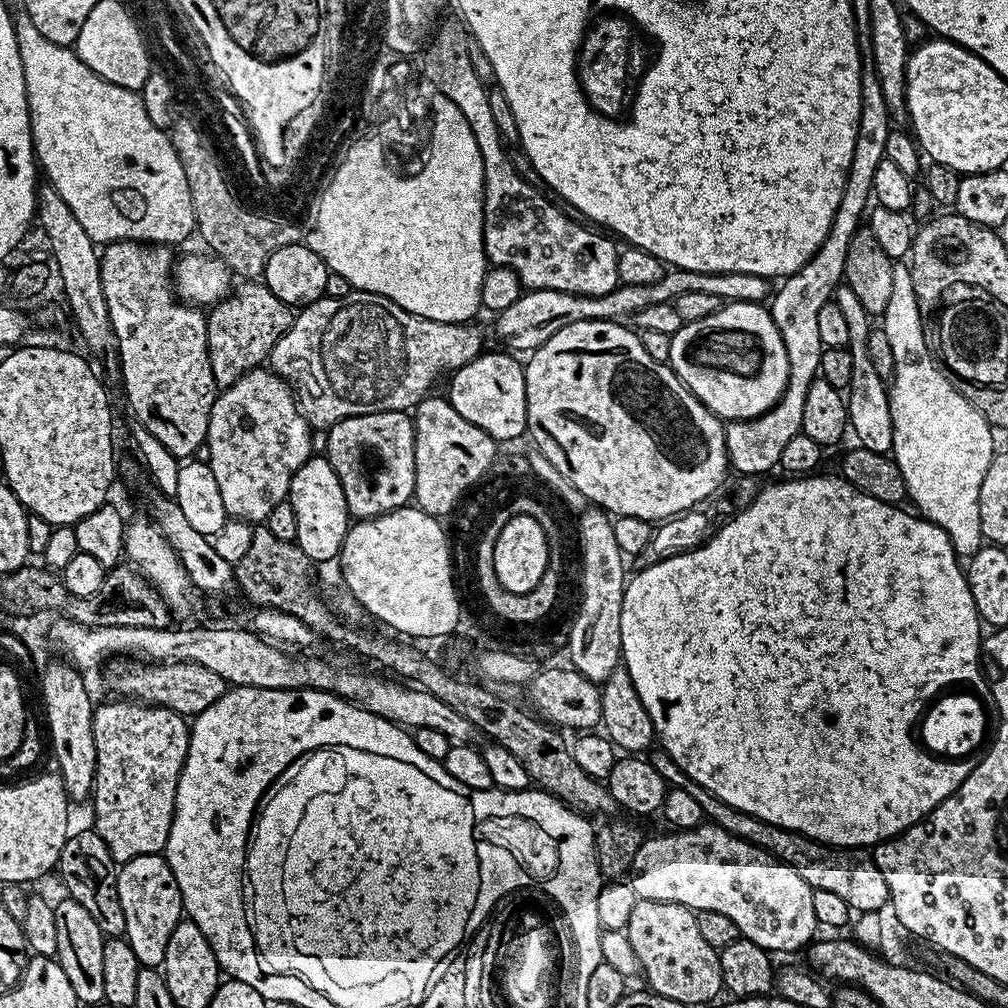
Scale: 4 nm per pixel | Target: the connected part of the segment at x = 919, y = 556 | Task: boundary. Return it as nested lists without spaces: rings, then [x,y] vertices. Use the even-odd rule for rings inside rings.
[[[809,474],[803,478],[788,478],[785,484],[772,484],[761,487],[759,494],[737,516],[731,517],[720,529],[715,529],[714,535],[705,540],[699,548],[693,548],[690,552],[683,552],[674,558],[666,558],[649,568],[639,569],[636,577],[629,579],[624,586],[622,598],[622,622],[620,633],[622,634],[622,667],[634,678],[634,690],[638,690],[638,698],[642,698],[642,706],[646,706],[646,714],[650,714],[650,722],[656,731],[656,740],[663,751],[674,758],[674,762],[694,782],[709,791],[729,806],[744,811],[748,815],[756,816],[770,824],[776,824],[780,828],[800,832],[810,839],[819,840],[823,844],[844,848],[861,848],[875,846],[894,836],[900,835],[910,826],[914,826],[924,817],[929,816],[942,801],[956,792],[958,786],[978,766],[978,762],[988,752],[992,744],[992,737],[998,723],[998,713],[995,707],[988,708],[984,703],[990,700],[990,684],[982,671],[982,621],[976,613],[974,598],[970,594],[968,577],[961,561],[958,559],[952,543],[947,534],[936,524],[925,520],[919,514],[911,511],[903,512],[903,507],[886,502],[878,502],[878,498],[870,498],[870,494],[862,494],[854,486],[847,484],[839,475],[820,476],[821,474]],[[927,708],[944,708],[941,712],[924,712]],[[940,736],[940,749],[936,749],[930,741]]]

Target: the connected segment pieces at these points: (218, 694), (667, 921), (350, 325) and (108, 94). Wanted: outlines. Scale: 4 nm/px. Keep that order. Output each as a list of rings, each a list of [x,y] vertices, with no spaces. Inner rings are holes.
[[[112,658],[107,661],[103,672],[104,680],[112,691],[109,693],[142,704],[154,704],[158,708],[169,708],[185,718],[195,718],[202,710],[206,710],[206,706],[214,706],[214,702],[218,702],[218,698],[222,698],[226,691],[223,678],[214,674],[214,670],[187,662],[154,664],[131,658]]]
[[[637,899],[626,931],[651,991],[686,1006],[708,1004],[716,995],[721,995],[724,983],[720,953],[702,939],[693,909],[674,902]]]
[[[353,290],[346,298],[330,298],[329,296],[321,296],[319,300],[312,304],[303,305],[293,315],[290,330],[286,330],[286,334],[282,334],[282,338],[278,338],[278,342],[274,346],[270,357],[271,371],[277,376],[282,377],[291,387],[305,418],[313,429],[327,430],[333,428],[338,422],[342,422],[346,418],[354,418],[362,414],[378,414],[379,412],[408,412],[415,409],[416,405],[433,391],[432,383],[439,378],[440,375],[451,374],[459,370],[462,366],[466,366],[474,358],[478,358],[481,352],[485,351],[484,332],[476,325],[476,322],[465,322],[462,324],[451,324],[450,322],[434,322],[430,318],[422,318],[418,314],[410,314],[406,310],[402,310],[402,306],[398,306],[394,302],[390,302],[390,298],[382,298],[373,292],[361,292]]]
[[[17,11],[14,23],[24,67],[36,159],[39,167],[48,171],[47,183],[62,194],[66,206],[74,210],[86,234],[90,234],[90,238],[100,246],[113,240],[177,246],[188,235],[193,235],[196,232],[196,215],[182,162],[178,162],[171,135],[150,122],[150,114],[146,114],[146,106],[139,95],[131,88],[114,86],[103,80],[98,73],[90,70],[90,66],[80,61],[71,47],[42,38],[38,26],[30,22],[28,12]]]

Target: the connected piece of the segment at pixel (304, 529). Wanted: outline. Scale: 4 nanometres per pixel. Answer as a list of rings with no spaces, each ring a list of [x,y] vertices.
[[[313,454],[292,476],[286,499],[294,506],[294,518],[298,518],[298,534],[295,543],[308,559],[335,561],[350,527],[350,517],[346,506],[346,494],[342,494],[342,482],[334,474],[327,455]]]

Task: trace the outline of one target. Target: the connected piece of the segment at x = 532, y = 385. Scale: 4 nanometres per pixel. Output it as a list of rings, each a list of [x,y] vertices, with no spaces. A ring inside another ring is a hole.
[[[587,320],[586,322],[574,322],[565,326],[527,357],[524,364],[524,381],[526,382],[526,402],[528,403],[527,435],[532,435],[535,451],[542,453],[566,478],[577,488],[585,501],[591,502],[597,508],[603,508],[613,517],[629,516],[653,522],[663,522],[680,516],[691,508],[701,507],[705,502],[711,501],[716,493],[724,487],[730,476],[728,451],[726,450],[726,438],[724,430],[725,421],[701,402],[689,388],[676,376],[676,371],[668,364],[654,362],[646,349],[642,347],[639,335],[631,327],[615,320]]]

